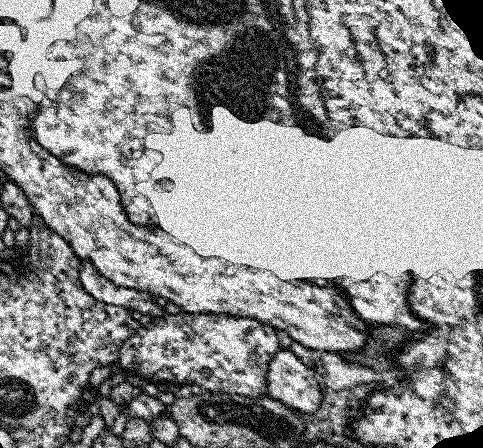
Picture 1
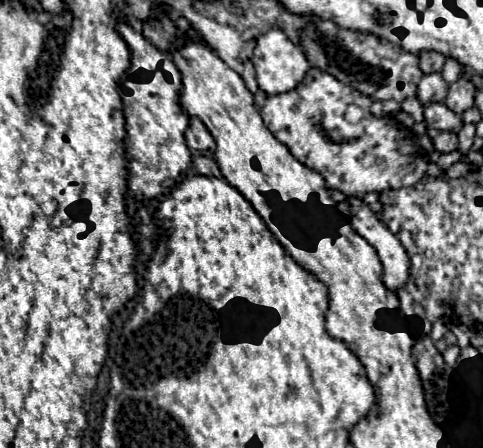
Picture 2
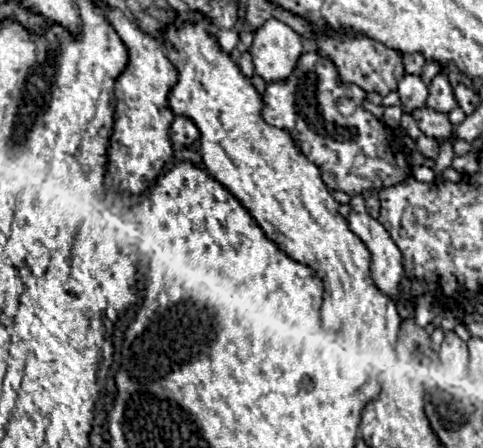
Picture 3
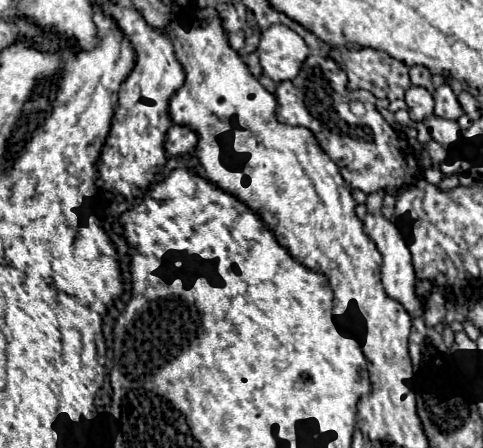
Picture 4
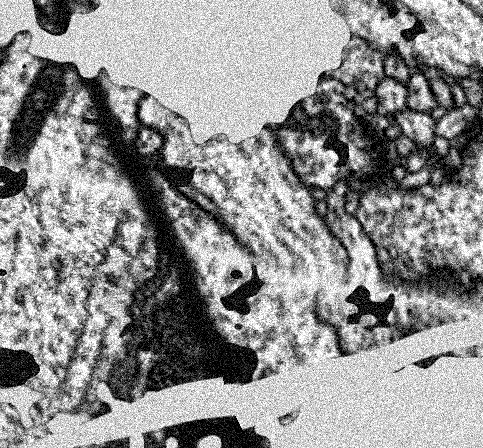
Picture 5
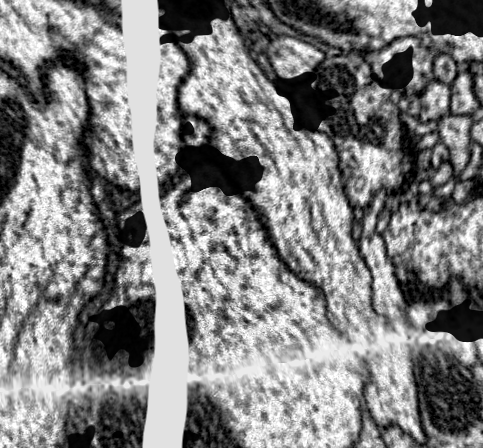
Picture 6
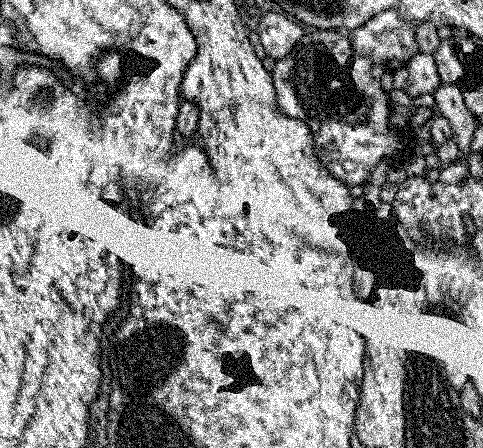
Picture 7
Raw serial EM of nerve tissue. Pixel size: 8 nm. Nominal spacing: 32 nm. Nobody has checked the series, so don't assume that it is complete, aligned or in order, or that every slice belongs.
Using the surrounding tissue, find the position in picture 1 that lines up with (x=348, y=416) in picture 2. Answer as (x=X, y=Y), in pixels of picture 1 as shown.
(x=49, y=117)

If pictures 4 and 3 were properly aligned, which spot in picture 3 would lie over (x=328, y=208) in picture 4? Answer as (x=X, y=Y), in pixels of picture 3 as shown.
(x=310, y=209)

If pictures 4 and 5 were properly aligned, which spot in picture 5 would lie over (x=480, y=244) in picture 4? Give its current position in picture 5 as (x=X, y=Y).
(x=447, y=237)

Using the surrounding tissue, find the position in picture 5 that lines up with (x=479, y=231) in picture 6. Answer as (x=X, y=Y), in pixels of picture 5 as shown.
(x=463, y=214)

